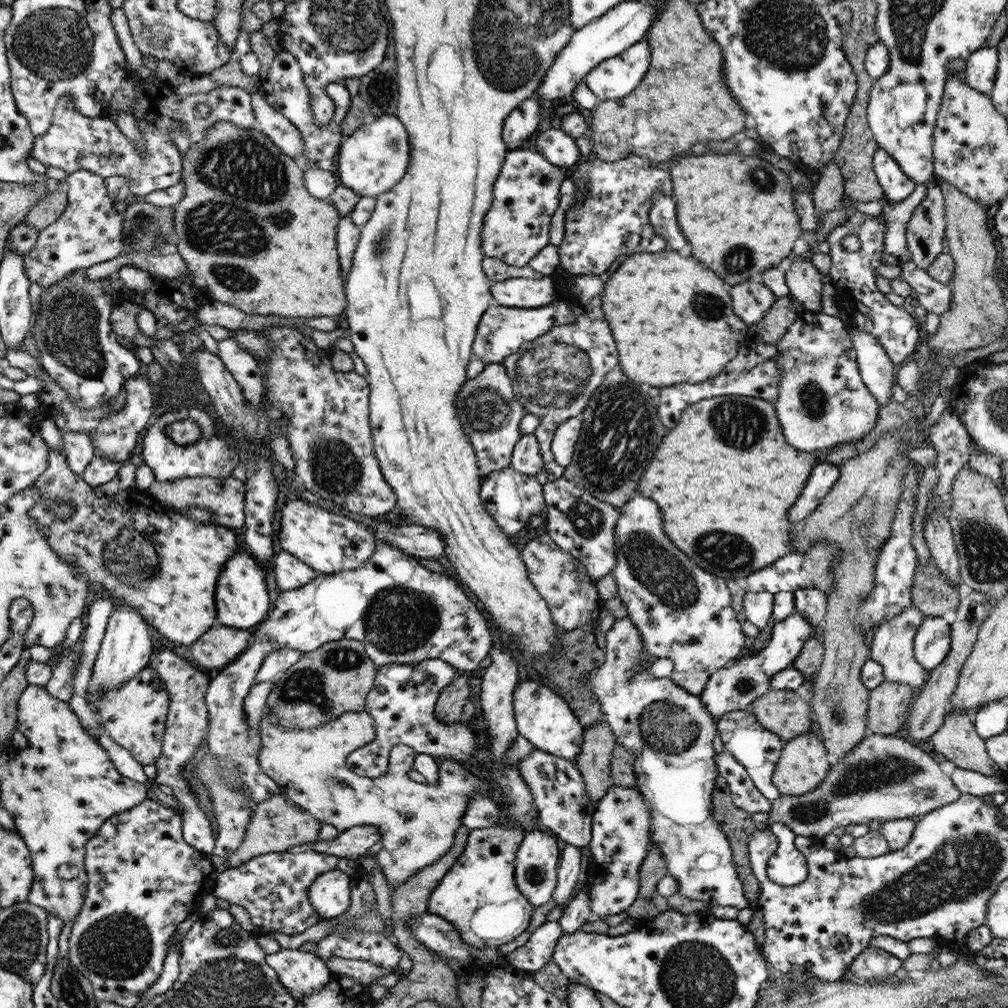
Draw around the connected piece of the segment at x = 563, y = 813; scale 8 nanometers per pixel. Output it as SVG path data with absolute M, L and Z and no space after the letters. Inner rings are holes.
M534 749L518 765L520 776L530 788L540 827L551 830L558 839L574 847L587 847L591 842L595 804L590 802L586 784L575 762Z

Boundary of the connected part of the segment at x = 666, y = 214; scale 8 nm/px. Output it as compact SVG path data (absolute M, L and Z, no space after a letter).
M658 192L654 196L654 202L652 202L649 212L649 221L656 234L667 242L670 250L684 250L688 246L686 238L678 226L677 208L672 195Z

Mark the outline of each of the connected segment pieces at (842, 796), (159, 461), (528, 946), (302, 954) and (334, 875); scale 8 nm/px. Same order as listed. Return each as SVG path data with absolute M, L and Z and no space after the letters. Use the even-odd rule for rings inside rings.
M873 734L866 736L854 746L844 758L832 759L826 778L816 790L810 793L788 796L780 795L771 802L768 822L786 824L794 834L807 837L822 838L830 834L834 828L850 826L850 824L873 824L901 818L919 819L923 815L946 806L960 798L961 792L956 788L951 777L940 769L940 765L928 753L903 735Z
M192 407L191 409L180 409L158 415L148 426L146 436L140 450L140 457L160 481L176 480L186 477L230 477L233 470L237 468L240 458L238 452L230 447L224 439L217 438L216 424L211 414L202 409ZM180 420L194 420L200 428L200 439L193 444L180 446L175 444L166 434L166 428Z
M546 922L532 931L523 946L516 948L507 958L512 965L523 971L536 972L553 960L557 942L563 932L558 922Z
M281 948L268 956L269 965L280 975L281 983L296 1000L332 982L333 973L317 953Z
M340 870L320 874L308 888L308 898L314 911L324 920L342 916L351 906L352 878Z

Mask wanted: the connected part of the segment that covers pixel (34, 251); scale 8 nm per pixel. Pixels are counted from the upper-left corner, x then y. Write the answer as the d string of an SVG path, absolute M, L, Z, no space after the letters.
M78 170L67 175L63 184L68 190L68 208L52 225L38 232L36 244L24 255L24 272L29 282L36 282L44 289L66 278L66 274L87 270L130 249L125 236L126 216L114 209L113 198L102 176L92 171Z

